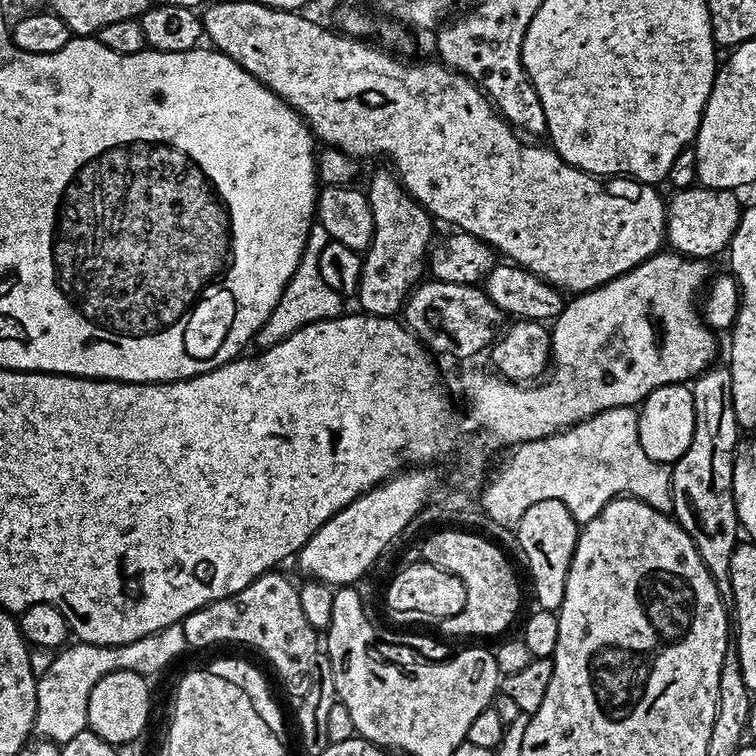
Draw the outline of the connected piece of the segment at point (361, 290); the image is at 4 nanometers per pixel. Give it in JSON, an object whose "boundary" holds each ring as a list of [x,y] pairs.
{"boundary":[[[391,171],[388,172],[374,173],[366,187],[366,195],[374,214],[374,234],[360,262],[362,274],[355,299],[360,300],[361,313],[395,317],[403,309],[410,291],[425,275],[426,257],[434,240],[434,220],[406,191],[399,179]]]}

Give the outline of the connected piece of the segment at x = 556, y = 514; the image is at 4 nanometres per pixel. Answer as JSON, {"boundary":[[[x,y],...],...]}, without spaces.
{"boundary":[[[557,500],[534,502],[526,514],[522,514],[514,535],[520,539],[520,548],[524,551],[524,560],[528,563],[528,572],[532,575],[532,588],[536,591],[536,600],[546,612],[556,612],[562,606],[566,594],[566,574],[574,558],[578,525],[576,520]]]}

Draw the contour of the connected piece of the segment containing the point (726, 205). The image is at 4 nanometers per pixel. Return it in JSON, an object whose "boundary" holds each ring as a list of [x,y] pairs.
{"boundary":[[[695,186],[669,199],[666,211],[665,241],[671,251],[691,259],[708,260],[727,249],[743,212],[739,193],[733,189],[714,189]]]}

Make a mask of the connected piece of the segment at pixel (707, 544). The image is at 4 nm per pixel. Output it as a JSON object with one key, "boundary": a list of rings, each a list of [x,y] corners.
{"boundary":[[[727,366],[709,367],[691,381],[694,398],[694,438],[686,446],[686,454],[670,468],[670,512],[682,530],[690,534],[690,542],[698,550],[706,570],[718,586],[718,594],[726,602],[732,599],[730,558],[742,529],[736,516],[734,498],[734,458],[738,443],[738,425],[732,401],[732,379]]]}

